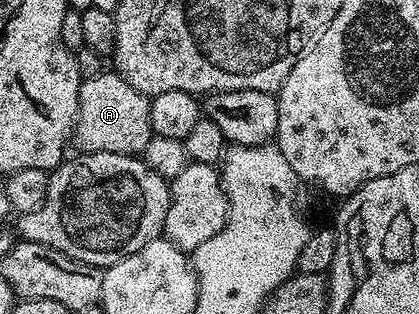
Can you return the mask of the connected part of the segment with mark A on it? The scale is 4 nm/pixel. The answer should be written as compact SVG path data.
M115 71L86 77L80 83L80 116L76 119L74 145L80 153L143 154L153 137L150 100Z

